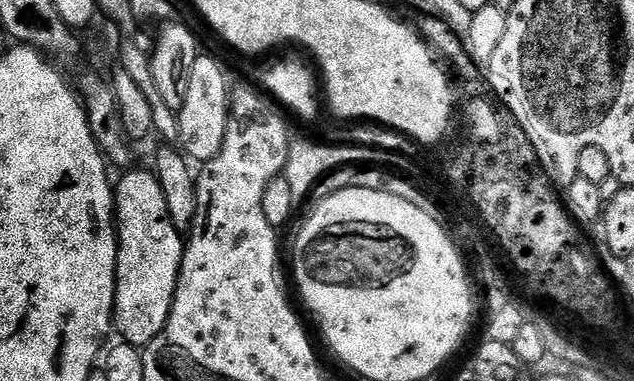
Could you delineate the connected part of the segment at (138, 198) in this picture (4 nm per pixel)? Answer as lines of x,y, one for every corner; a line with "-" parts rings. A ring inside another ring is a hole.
127,170
114,185
115,233
119,236
115,275
114,331
118,339
142,350
161,334
173,306
184,237
169,218
165,194
154,171

